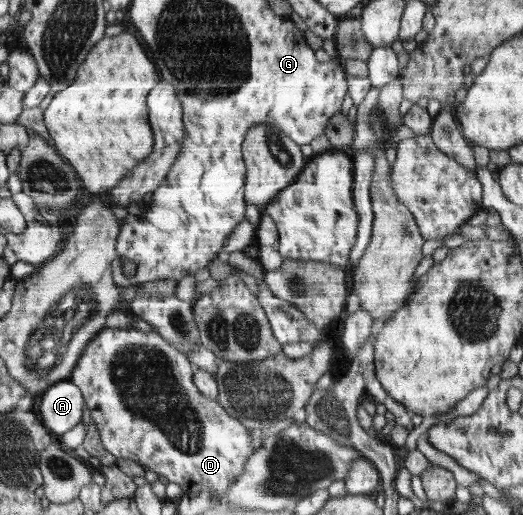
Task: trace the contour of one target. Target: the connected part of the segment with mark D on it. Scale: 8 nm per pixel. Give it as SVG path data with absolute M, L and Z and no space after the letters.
M104 328L94 340L88 344L80 358L79 364L76 365L70 380L80 386L82 393L87 401L87 406L91 412L95 426L101 437L102 444L107 451L110 451L116 458L132 459L138 461L146 469L156 474L166 477L170 482L178 483L182 486L183 492L190 495L198 495L206 490L218 491L218 494L226 495L228 488L240 478L240 475L246 472L246 462L248 458L258 450L258 441L253 440L249 430L240 423L240 416L228 413L228 410L216 399L206 397L195 384L195 367L182 350L176 348L172 342L168 342L162 334L158 332L142 332L138 329L124 328Z

